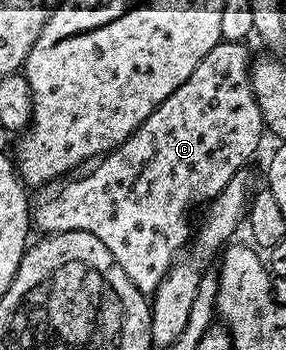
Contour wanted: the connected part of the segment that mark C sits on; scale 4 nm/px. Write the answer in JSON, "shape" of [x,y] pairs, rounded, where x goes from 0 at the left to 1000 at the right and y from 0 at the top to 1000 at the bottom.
{"shape":[[[843,120],[759,126],[724,166],[682,189],[668,223],[654,223],[654,234],[640,234],[612,269],[587,274],[427,411],[297,486],[315,491],[287,489],[231,511],[210,529],[213,549],[185,549],[168,560],[157,551],[168,546],[133,546],[143,551],[122,560],[108,583],[112,649],[126,660],[133,651],[143,669],[332,669],[332,680],[346,680],[346,691],[388,714],[402,749],[430,760],[430,783],[458,794],[486,831],[510,840],[545,834],[563,797],[612,751],[605,729],[647,697],[647,549],[773,549],[808,506],[874,466],[867,457],[895,440],[913,411],[913,377],[930,374],[906,291],[892,291],[871,231],[878,157],[857,134]]]}

